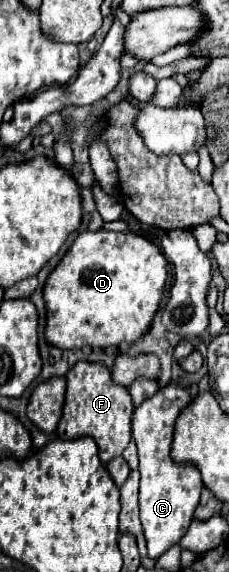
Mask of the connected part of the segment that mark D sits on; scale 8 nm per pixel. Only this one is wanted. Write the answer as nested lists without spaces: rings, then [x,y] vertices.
[[[107,229],[81,233],[45,281],[45,341],[59,349],[135,343],[147,333],[159,309],[165,281],[167,259],[145,237]]]

